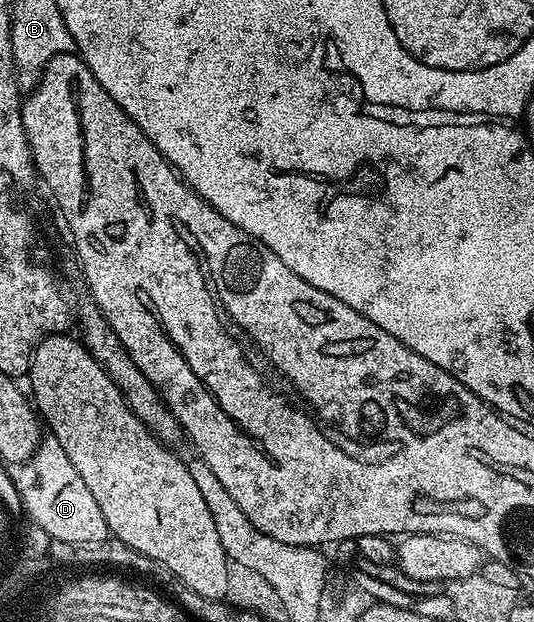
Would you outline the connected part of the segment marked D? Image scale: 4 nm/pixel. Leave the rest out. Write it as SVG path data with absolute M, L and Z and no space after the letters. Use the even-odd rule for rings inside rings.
M53 437L43 438L33 457L21 464L20 471L22 476L18 475L16 482L25 518L30 518L33 526L44 529L51 540L62 541L65 545L93 545L110 535L100 505L96 505L88 485L84 485L76 469L72 469L72 461L68 461L68 453L64 453L60 441Z

